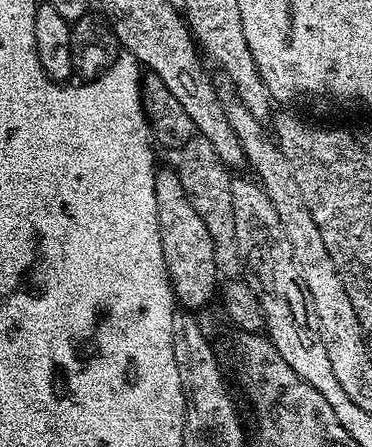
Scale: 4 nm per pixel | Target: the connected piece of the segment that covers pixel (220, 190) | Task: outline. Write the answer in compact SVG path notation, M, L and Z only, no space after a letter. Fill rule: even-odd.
M195 135L183 143L181 149L176 150L175 168L179 180L183 183L183 191L187 191L187 199L191 199L191 207L203 219L207 226L207 235L211 235L211 247L215 247L215 263L217 272L222 278L236 277L242 272L241 260L237 254L235 243L235 203L231 203L230 166L219 159L215 147L211 147L211 139Z

